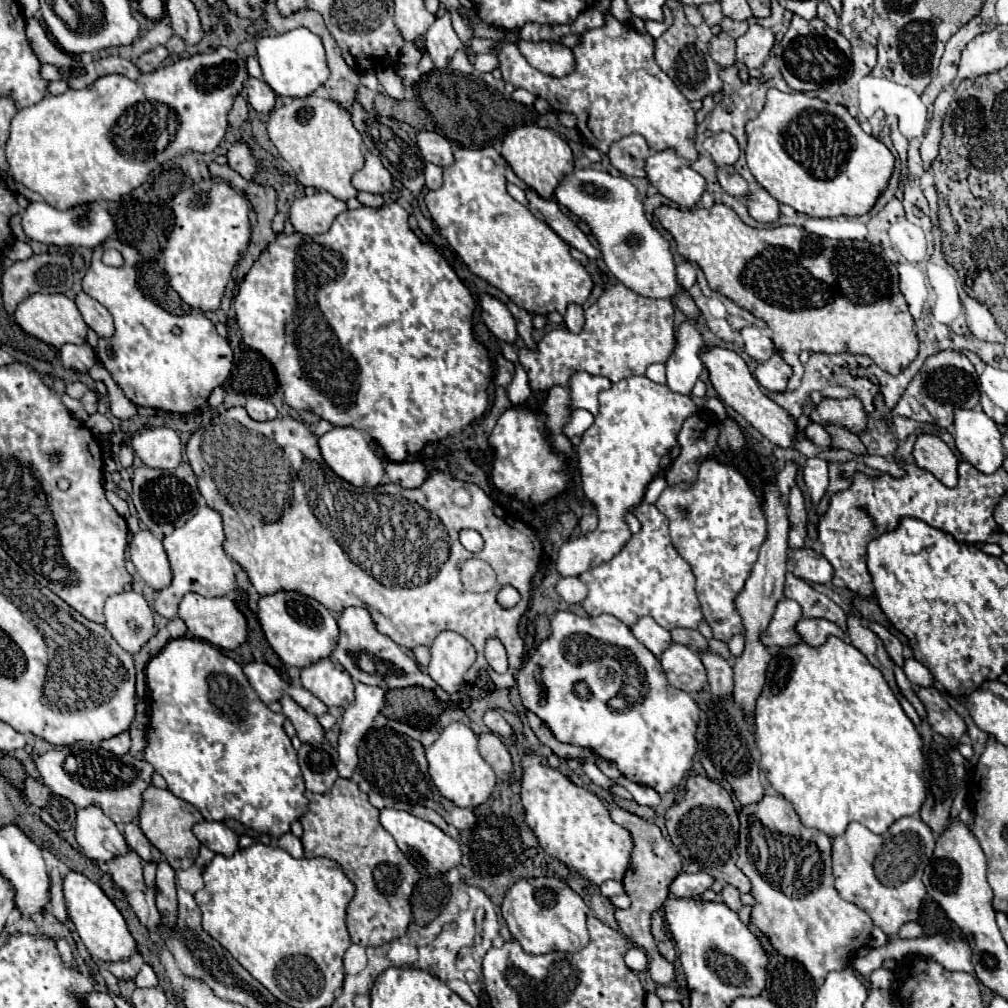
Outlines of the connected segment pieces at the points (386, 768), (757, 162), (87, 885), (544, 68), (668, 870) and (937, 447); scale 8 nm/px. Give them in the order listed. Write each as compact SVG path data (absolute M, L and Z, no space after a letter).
M372 727L368 729L366 737L362 739L358 747L358 767L366 781L370 783L372 791L380 793L382 797L390 797L394 801L404 801L410 805L426 805L446 817L448 825L454 825L456 829L468 829L476 817L470 809L460 809L454 805L444 803L442 795L436 791L428 777L428 761L424 757L424 749L418 741L410 739L408 735L394 733L390 727Z
M768 89L764 109L760 115L746 123L748 145L744 149L748 167L754 179L778 201L790 205L794 211L810 217L840 217L840 215L866 215L876 203L878 195L886 189L894 171L894 157L876 137L862 131L858 121L842 105L828 105L806 93L782 93Z
M70 871L64 877L62 889L64 889L64 901L66 901L68 917L72 919L76 933L84 941L92 959L102 959L102 961L112 963L112 961L128 959L136 953L136 943L128 931L124 917L120 915L120 911L114 907L114 903L104 895L104 891L96 883L92 883L82 873Z
M520 39L518 49L530 65L534 65L536 69L540 69L546 75L564 77L574 69L572 51L566 45L560 45L554 41L532 43L532 41Z
M620 807L612 809L612 821L622 825L632 841L634 841L634 851L632 851L632 861L628 867L628 873L624 877L624 889L626 895L632 899L632 905L628 909L616 909L616 921L622 929L622 933L636 945L642 947L650 957L656 957L656 945L654 945L654 937L650 933L650 923L652 923L652 915L656 911L662 909L664 901L668 899L668 885L670 881L680 873L682 869L682 861L680 861L680 853L678 849L672 845L672 841L668 841L662 831L658 829L658 825L654 825L652 821L640 819L638 815L632 815Z
M920 435L916 439L912 455L914 455L916 465L920 469L926 469L934 477L938 477L938 481L942 481L942 485L946 485L946 487L956 485L958 459L942 439L938 439L934 435Z

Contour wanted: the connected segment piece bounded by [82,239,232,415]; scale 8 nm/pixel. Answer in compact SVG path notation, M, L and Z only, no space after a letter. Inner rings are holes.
M106 239L102 245L98 245L92 251L92 263L88 273L82 279L82 289L92 298L104 305L110 315L114 317L114 325L116 331L112 337L108 339L100 339L98 347L96 347L96 357L98 361L106 367L106 371L112 375L114 383L122 389L122 393L138 407L152 407L152 409L160 409L166 413L192 413L196 409L200 409L206 401L208 395L212 393L214 387L222 385L230 371L232 371L232 349L228 345L226 339L222 339L214 325L208 321L206 315L172 315L168 311L164 311L160 305L156 305L154 301L150 301L140 289L138 289L138 263L142 263L142 255L130 247L124 245L116 239ZM104 249L118 249L124 255L124 267L108 267L102 263L102 253Z

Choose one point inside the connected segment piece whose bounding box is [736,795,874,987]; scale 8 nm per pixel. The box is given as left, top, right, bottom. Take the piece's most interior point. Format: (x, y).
(797, 907)

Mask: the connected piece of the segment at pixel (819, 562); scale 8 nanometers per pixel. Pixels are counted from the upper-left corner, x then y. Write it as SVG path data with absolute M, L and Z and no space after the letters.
M794 549L792 551L794 577L802 577L810 583L830 583L832 565L812 549Z

